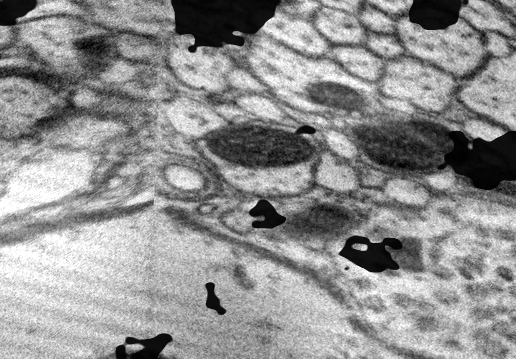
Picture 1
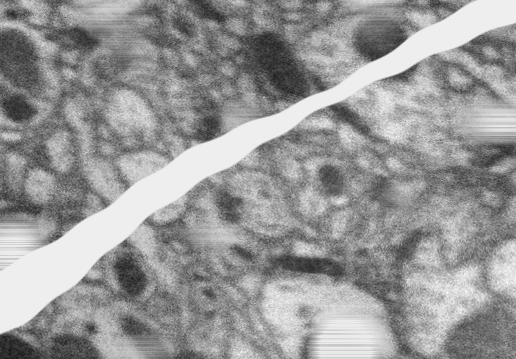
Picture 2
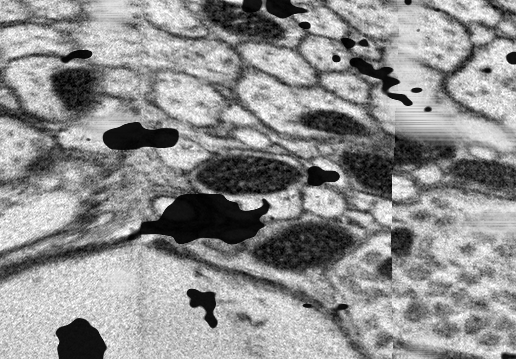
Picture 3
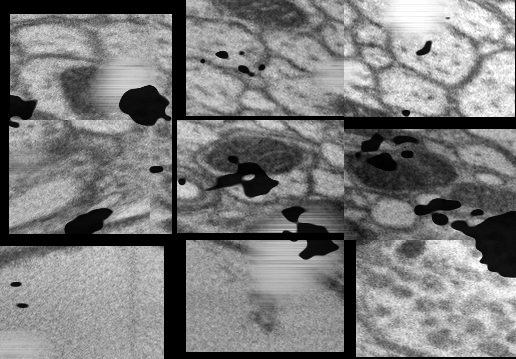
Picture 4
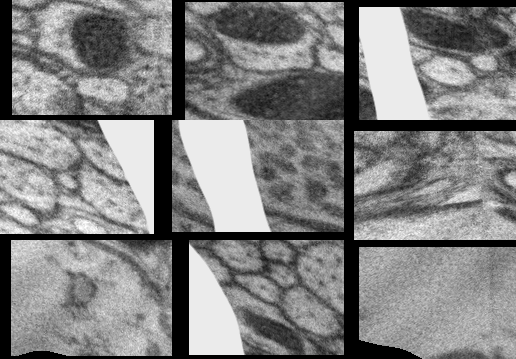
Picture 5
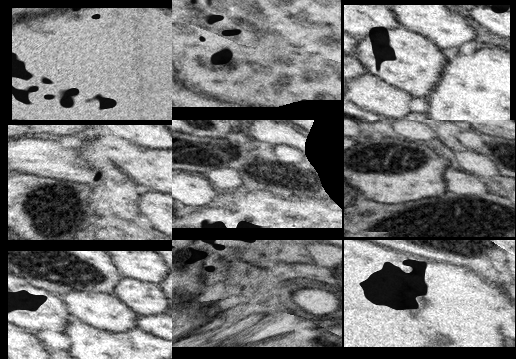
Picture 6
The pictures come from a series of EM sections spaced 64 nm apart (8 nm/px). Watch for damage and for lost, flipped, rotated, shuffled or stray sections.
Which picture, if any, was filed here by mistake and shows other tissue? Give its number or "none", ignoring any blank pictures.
2

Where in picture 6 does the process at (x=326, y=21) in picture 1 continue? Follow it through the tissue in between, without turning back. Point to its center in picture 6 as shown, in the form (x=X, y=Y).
(x=146, y=297)

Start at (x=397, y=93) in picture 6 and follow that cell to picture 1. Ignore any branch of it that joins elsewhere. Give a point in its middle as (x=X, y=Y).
(x=427, y=88)

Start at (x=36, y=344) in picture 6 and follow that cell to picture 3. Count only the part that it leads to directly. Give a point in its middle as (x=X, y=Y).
(x=184, y=97)

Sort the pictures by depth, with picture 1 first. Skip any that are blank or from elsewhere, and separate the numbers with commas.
1, 3, 4, 5, 6

